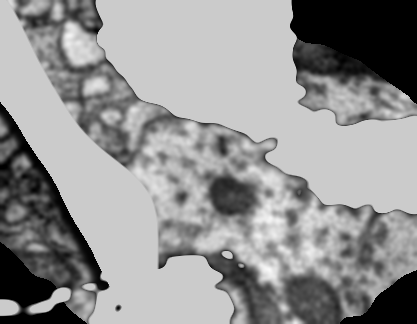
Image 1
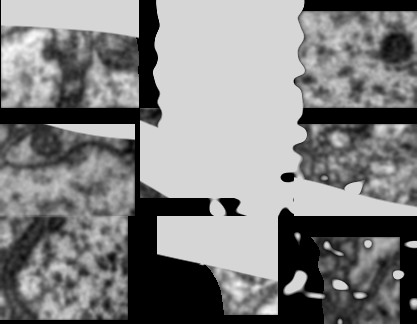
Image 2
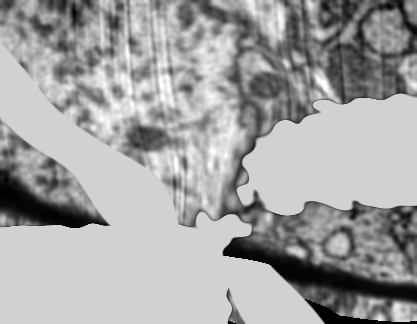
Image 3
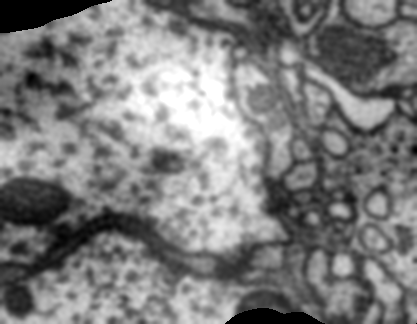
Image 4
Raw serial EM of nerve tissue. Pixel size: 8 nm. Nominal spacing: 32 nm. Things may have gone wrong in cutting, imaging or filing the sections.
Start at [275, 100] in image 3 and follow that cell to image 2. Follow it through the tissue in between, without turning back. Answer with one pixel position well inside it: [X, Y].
[48, 145]

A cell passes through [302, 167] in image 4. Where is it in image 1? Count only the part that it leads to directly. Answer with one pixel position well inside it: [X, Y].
[97, 134]

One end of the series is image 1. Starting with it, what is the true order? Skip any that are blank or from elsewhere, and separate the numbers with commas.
1, 2, 3, 4

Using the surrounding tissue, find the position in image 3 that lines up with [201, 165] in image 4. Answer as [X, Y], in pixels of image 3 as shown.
[184, 147]

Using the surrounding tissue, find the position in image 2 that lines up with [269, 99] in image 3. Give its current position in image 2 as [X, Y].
[60, 139]

